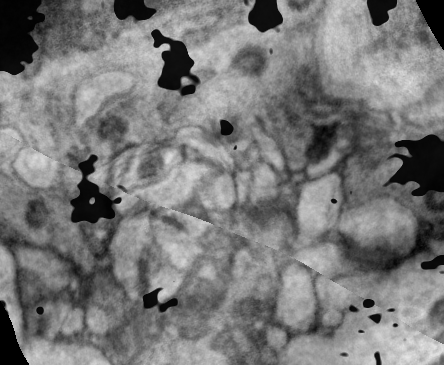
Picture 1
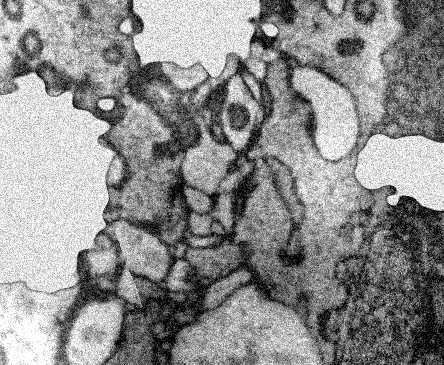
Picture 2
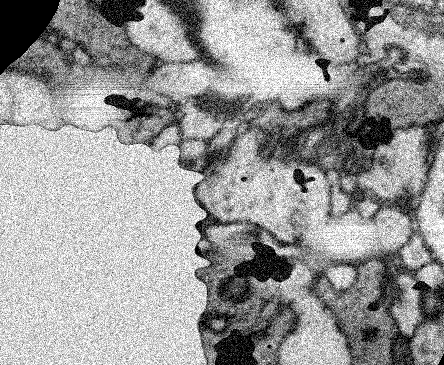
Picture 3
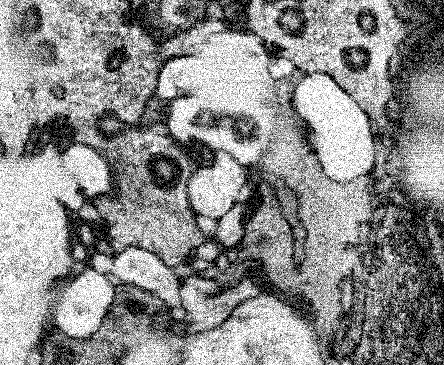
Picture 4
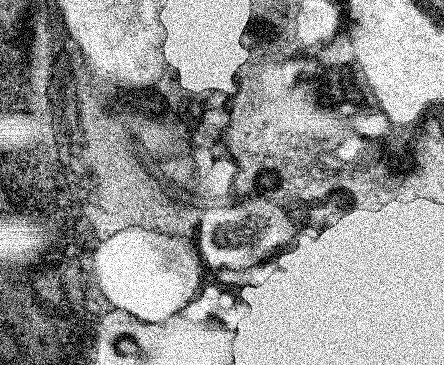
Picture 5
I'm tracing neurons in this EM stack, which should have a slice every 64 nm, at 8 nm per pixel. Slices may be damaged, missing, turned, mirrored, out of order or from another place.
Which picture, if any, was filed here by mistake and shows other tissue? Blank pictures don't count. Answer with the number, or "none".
none

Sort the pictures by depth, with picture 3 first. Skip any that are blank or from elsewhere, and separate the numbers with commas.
3, 1, 2, 4, 5

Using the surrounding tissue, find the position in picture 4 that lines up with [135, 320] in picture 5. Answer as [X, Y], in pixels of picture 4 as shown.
[341, 81]

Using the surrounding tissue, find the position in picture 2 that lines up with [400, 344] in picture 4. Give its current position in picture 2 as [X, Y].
[389, 318]

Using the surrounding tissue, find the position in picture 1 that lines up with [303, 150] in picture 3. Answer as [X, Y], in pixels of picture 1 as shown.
[215, 271]

